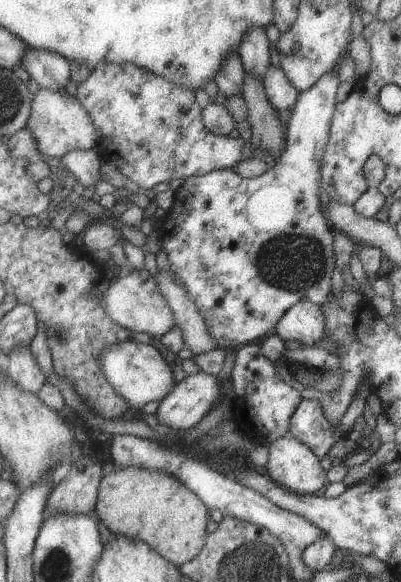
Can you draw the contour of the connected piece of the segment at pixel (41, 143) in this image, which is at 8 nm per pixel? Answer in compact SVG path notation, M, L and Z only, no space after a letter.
M39 88L31 96L30 114L26 121L26 128L30 132L39 154L46 154L50 158L62 158L70 150L95 150L100 148L100 132L91 124L86 110L80 106L75 97L68 95L65 90L52 92Z

